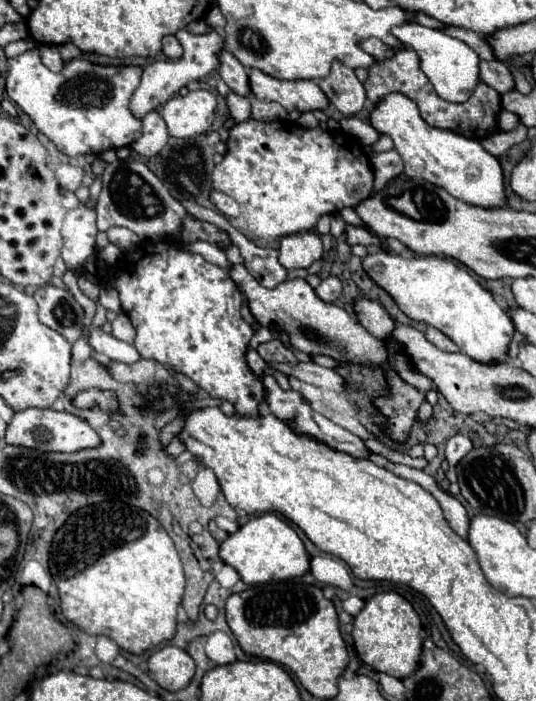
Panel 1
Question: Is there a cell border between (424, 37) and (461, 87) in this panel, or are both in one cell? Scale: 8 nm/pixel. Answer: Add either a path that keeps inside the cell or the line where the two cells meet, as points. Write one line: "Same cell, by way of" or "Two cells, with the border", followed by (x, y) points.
Same cell, by way of (445, 54), (456, 82)

